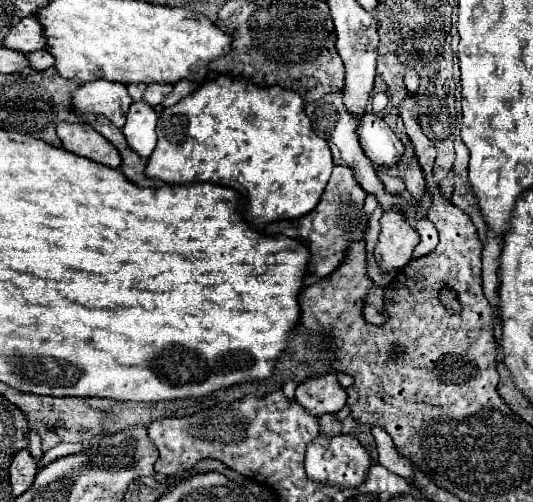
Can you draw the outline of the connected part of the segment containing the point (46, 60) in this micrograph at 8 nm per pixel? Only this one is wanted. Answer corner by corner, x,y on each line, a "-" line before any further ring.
36,50
36,52
30,52
30,54
26,54
26,58
28,58
28,62
30,62
30,68
34,68
34,70
46,70
46,68
50,68
52,64
54,64
54,56
52,54
48,54
46,50

